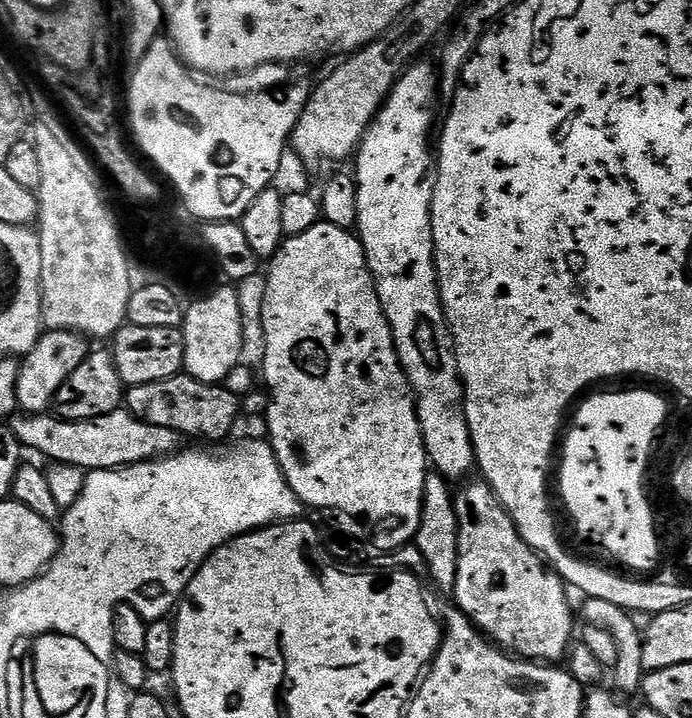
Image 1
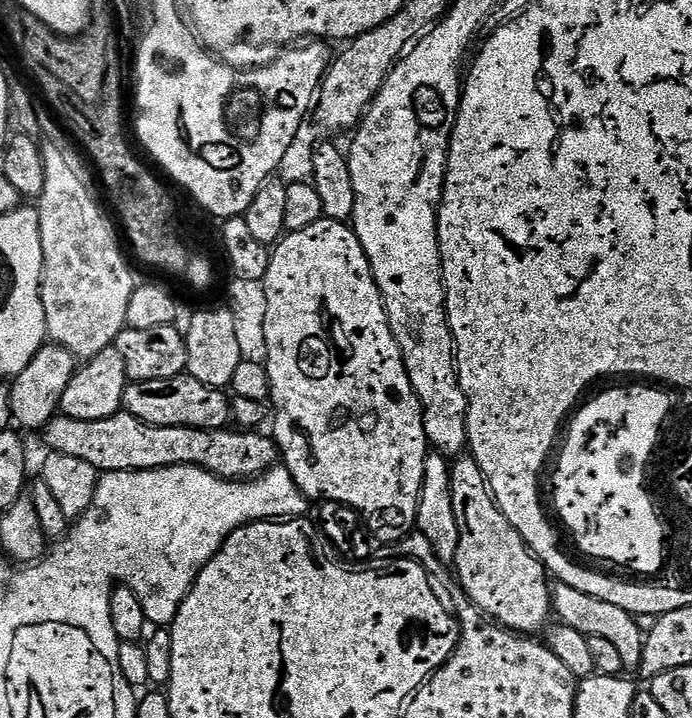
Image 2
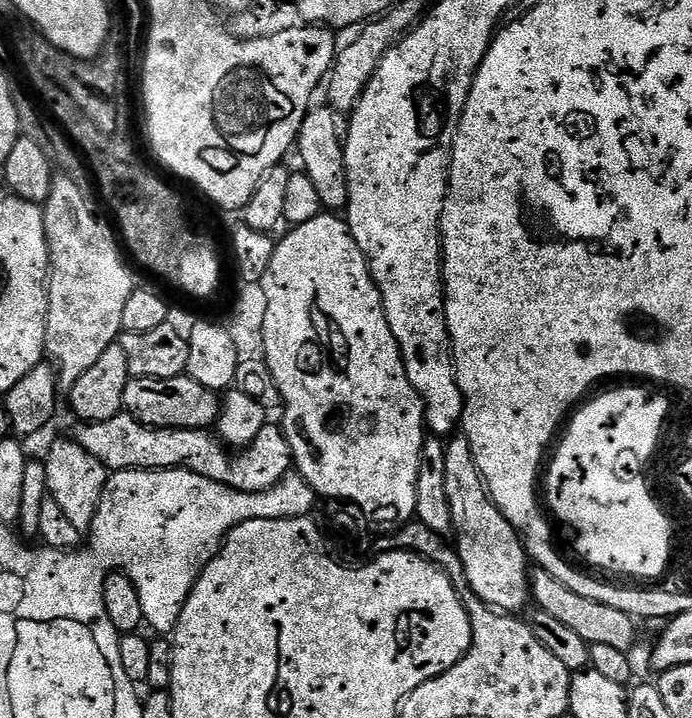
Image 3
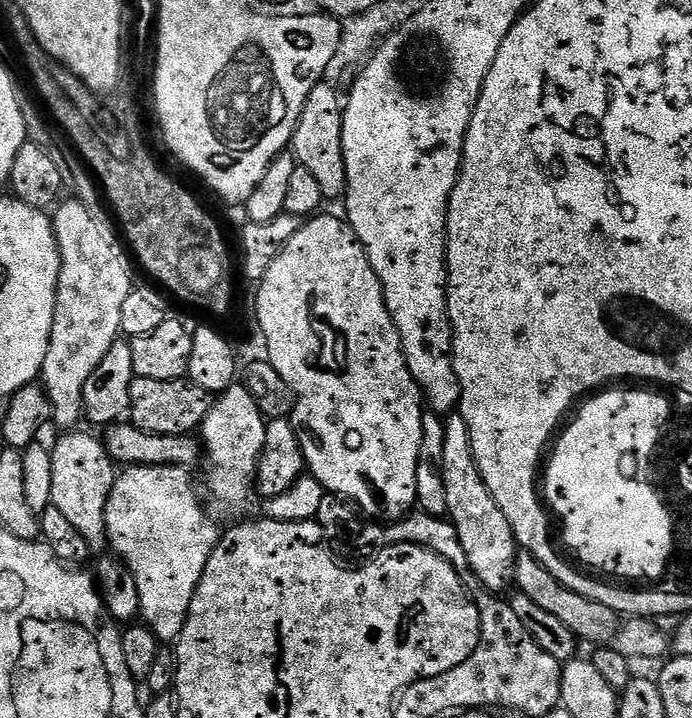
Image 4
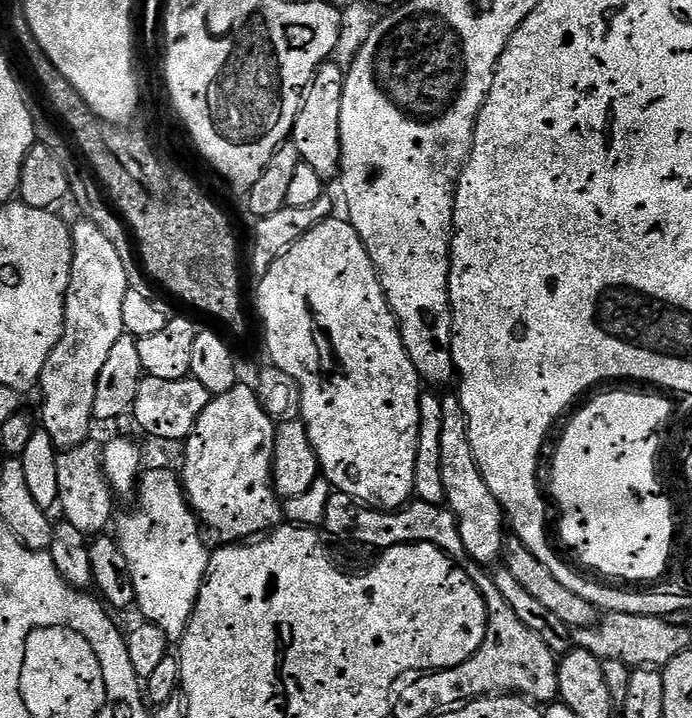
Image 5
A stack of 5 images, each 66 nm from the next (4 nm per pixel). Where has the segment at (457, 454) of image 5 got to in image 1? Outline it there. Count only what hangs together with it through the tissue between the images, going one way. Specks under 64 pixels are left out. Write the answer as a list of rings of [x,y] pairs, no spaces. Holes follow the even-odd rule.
[[[486,482],[480,484],[465,483],[461,492],[455,493],[456,513],[458,514],[458,574],[456,575],[456,587],[454,589],[454,603],[458,605],[476,624],[476,627],[496,645],[497,648],[504,649],[505,652],[521,659],[533,662],[560,662],[569,655],[572,638],[572,608],[568,605],[569,589],[564,580],[545,561],[543,555],[525,542],[518,534],[514,522],[508,517],[508,511],[500,505],[496,495],[492,493],[492,488]]]

